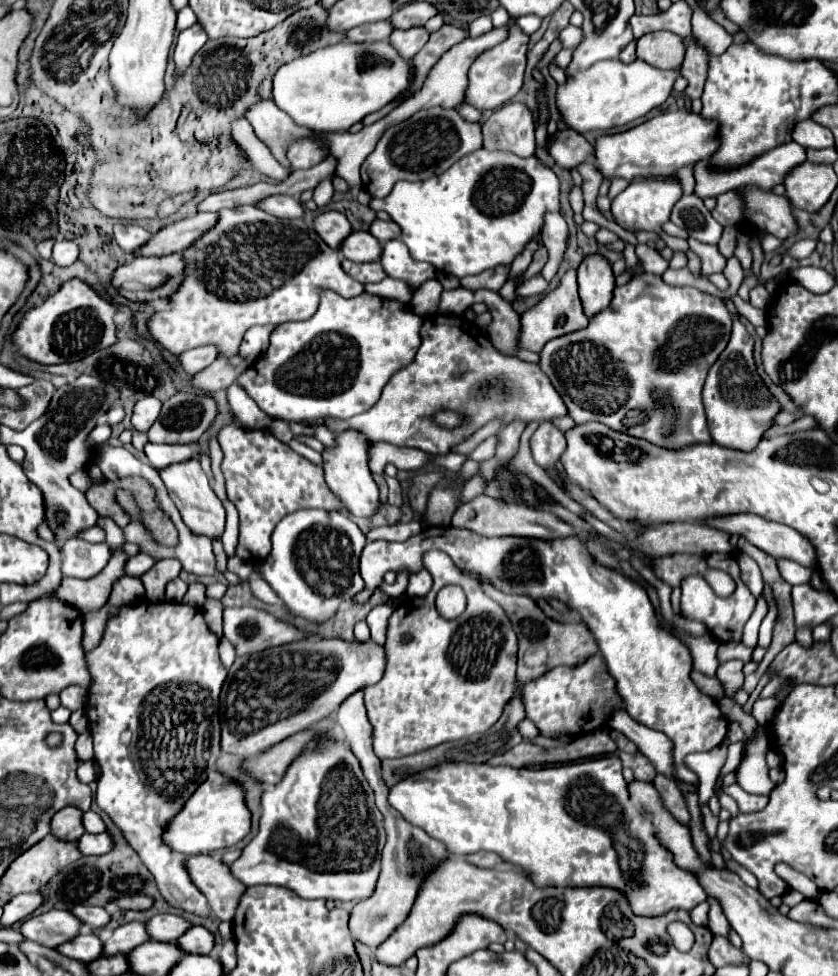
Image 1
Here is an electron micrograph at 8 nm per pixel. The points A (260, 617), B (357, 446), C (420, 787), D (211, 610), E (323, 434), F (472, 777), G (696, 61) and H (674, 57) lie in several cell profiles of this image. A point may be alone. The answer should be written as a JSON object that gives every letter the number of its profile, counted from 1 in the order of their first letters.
{"A":1,"B":2,"C":3,"D":4,"E":5,"F":3,"G":6,"H":7}

